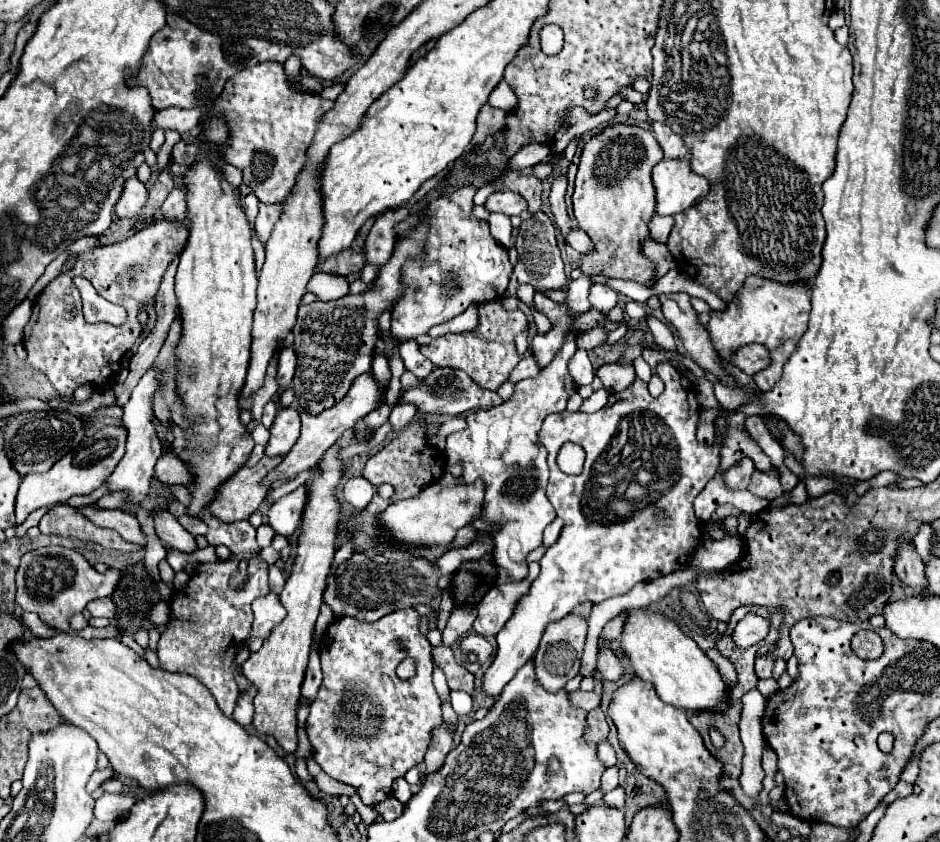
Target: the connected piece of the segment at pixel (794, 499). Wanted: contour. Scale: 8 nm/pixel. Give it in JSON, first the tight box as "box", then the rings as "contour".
{"box":[789,481,808,505],"contour":[[[800,481],[790,492],[789,500],[792,504],[796,505],[800,505],[808,501],[808,495],[803,481]]]}

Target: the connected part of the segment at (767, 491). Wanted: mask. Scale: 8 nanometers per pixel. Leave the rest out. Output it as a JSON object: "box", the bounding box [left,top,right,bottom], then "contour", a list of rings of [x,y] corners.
{"box":[748,468,784,500],"contour":[[[774,468],[772,474],[764,474],[764,472],[754,472],[754,482],[750,482],[748,490],[758,496],[758,498],[766,498],[766,500],[776,500],[784,490],[780,486],[778,480],[778,470]]]}

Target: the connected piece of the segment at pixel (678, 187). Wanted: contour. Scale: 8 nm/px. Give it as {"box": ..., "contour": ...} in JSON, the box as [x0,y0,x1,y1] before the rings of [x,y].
{"box":[652,160,710,216],"contour":[[[662,160],[652,170],[656,190],[656,214],[672,216],[702,200],[710,186],[690,170],[688,160]]]}

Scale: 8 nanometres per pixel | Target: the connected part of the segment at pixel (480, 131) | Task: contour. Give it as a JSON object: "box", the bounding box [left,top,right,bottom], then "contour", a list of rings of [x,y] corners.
{"box":[472,104,508,146],"contour":[[[484,104],[480,114],[478,114],[478,122],[476,122],[476,134],[472,138],[472,146],[478,146],[482,144],[486,138],[488,138],[488,132],[490,130],[500,130],[504,128],[504,116],[508,116],[506,110],[500,110],[500,108],[494,108],[490,104]]]}

